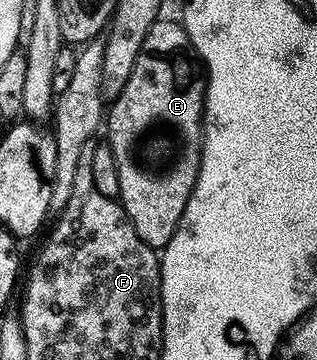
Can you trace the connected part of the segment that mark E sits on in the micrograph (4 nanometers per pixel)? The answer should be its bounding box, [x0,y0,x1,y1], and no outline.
[104,17,206,249]

